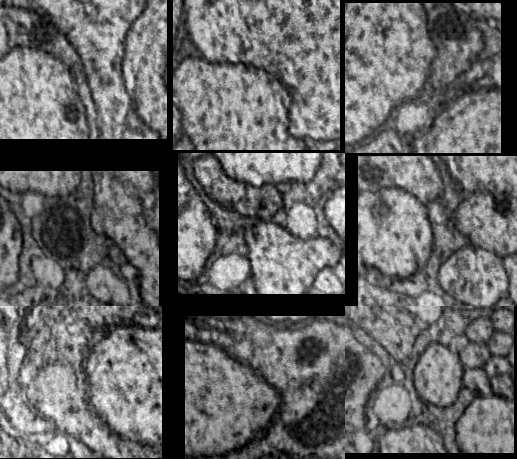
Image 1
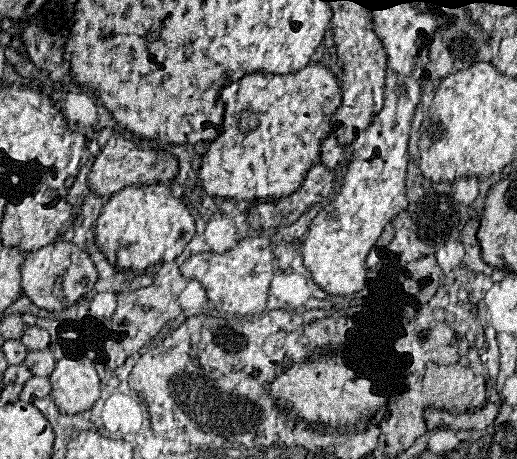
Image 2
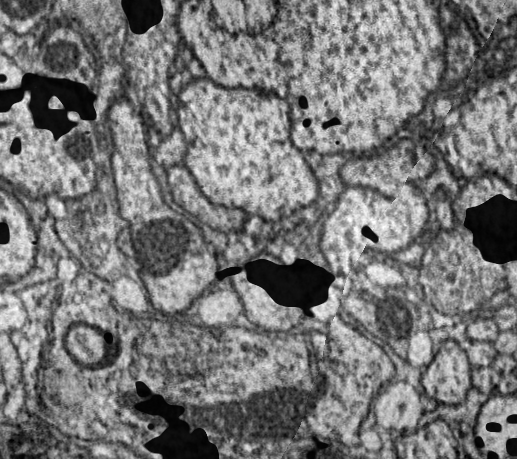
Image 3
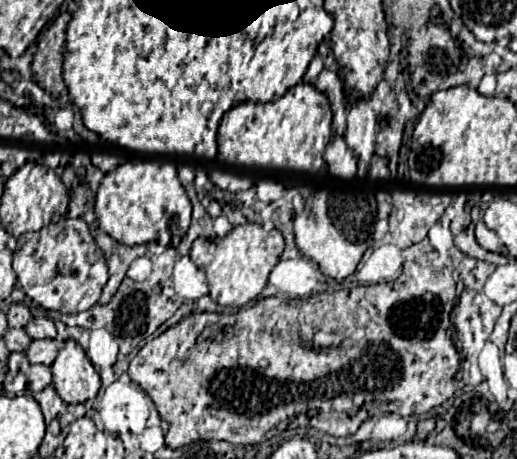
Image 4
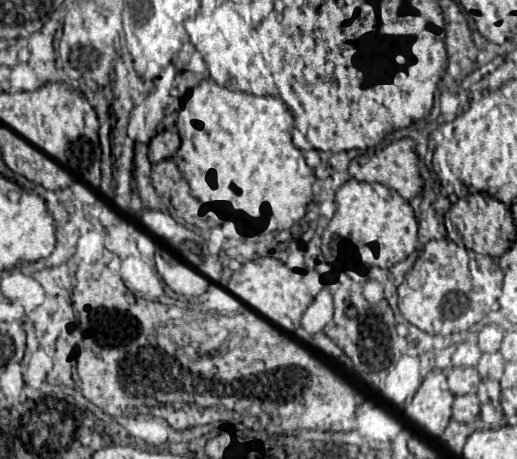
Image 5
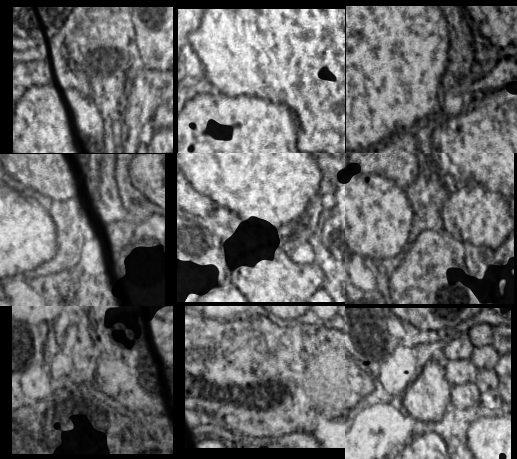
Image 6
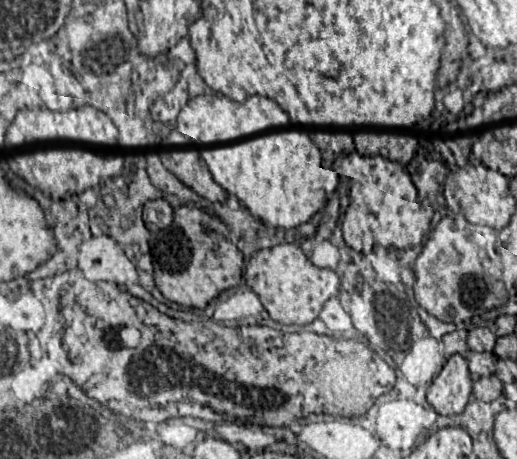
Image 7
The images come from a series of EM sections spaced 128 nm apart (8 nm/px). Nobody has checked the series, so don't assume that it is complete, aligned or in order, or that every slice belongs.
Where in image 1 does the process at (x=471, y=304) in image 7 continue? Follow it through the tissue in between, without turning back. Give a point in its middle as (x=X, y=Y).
(x=474, y=277)

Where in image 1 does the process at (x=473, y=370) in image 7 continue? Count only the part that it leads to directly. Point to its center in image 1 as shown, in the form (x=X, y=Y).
(x=475, y=356)

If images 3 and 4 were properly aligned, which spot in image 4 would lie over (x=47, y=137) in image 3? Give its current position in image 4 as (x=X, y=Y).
(x=462, y=144)

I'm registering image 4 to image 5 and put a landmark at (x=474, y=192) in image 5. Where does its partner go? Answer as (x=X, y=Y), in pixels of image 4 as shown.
(x=38, y=162)

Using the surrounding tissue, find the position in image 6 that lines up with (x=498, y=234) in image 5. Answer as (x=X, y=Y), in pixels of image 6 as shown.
(x=493, y=226)

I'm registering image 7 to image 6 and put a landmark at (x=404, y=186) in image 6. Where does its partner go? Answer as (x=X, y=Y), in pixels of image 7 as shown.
(x=404, y=166)

